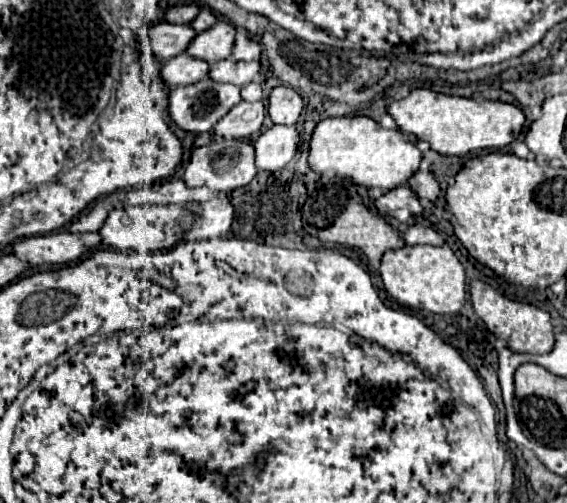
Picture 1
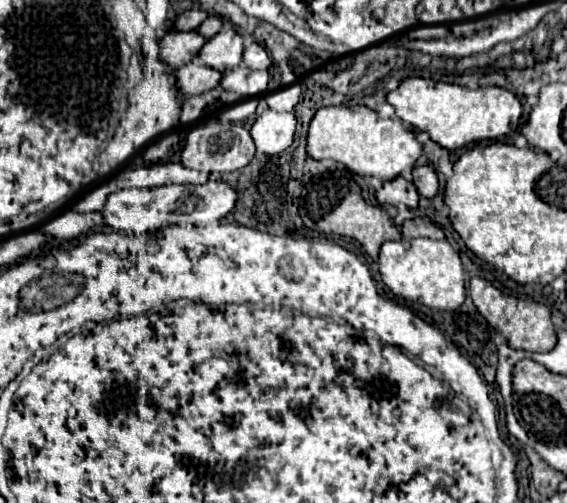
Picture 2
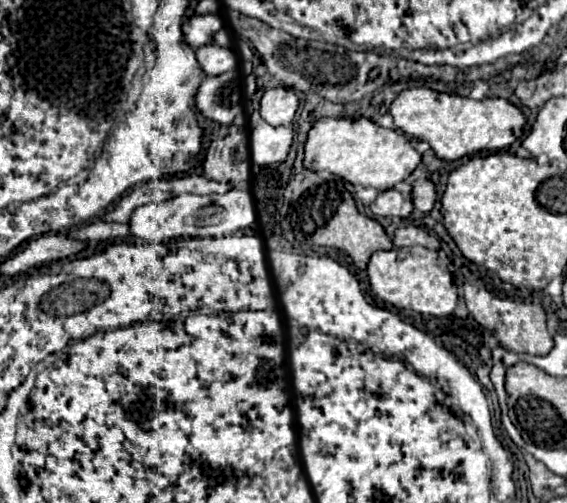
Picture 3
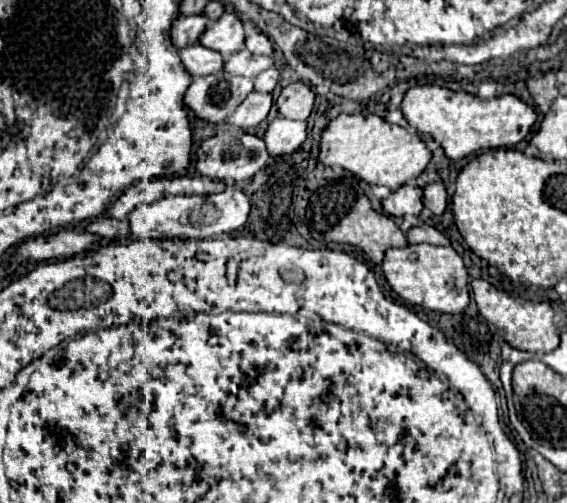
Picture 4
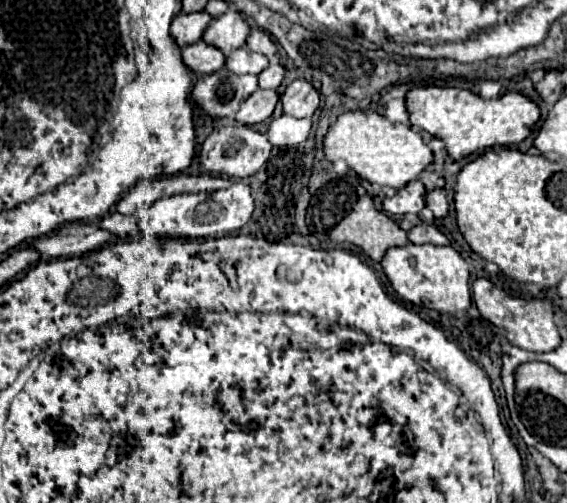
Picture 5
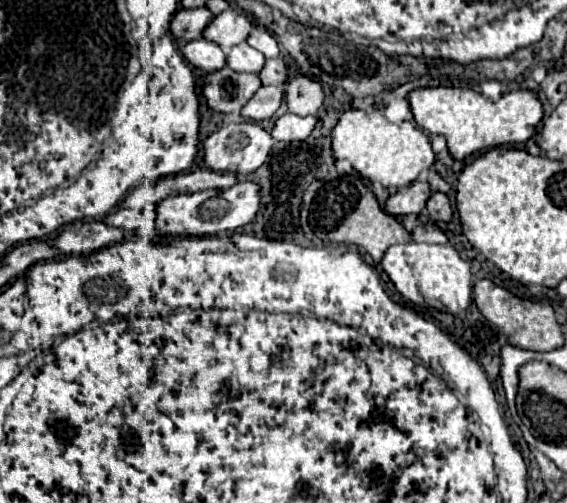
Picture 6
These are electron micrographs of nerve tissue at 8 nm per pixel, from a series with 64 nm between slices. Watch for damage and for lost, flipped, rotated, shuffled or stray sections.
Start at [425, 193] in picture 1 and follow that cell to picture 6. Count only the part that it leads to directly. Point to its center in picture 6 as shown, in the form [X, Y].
[439, 205]

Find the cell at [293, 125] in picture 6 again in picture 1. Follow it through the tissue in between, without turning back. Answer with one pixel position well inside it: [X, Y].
[275, 149]

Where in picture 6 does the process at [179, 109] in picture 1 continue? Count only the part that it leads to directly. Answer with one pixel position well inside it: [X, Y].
[226, 91]

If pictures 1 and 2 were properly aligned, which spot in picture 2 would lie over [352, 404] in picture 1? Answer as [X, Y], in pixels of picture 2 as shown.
[349, 398]

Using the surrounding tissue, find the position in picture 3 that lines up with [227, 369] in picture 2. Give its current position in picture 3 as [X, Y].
[248, 374]

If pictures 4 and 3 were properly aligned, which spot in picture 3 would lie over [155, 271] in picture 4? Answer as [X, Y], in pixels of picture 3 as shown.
[165, 269]

